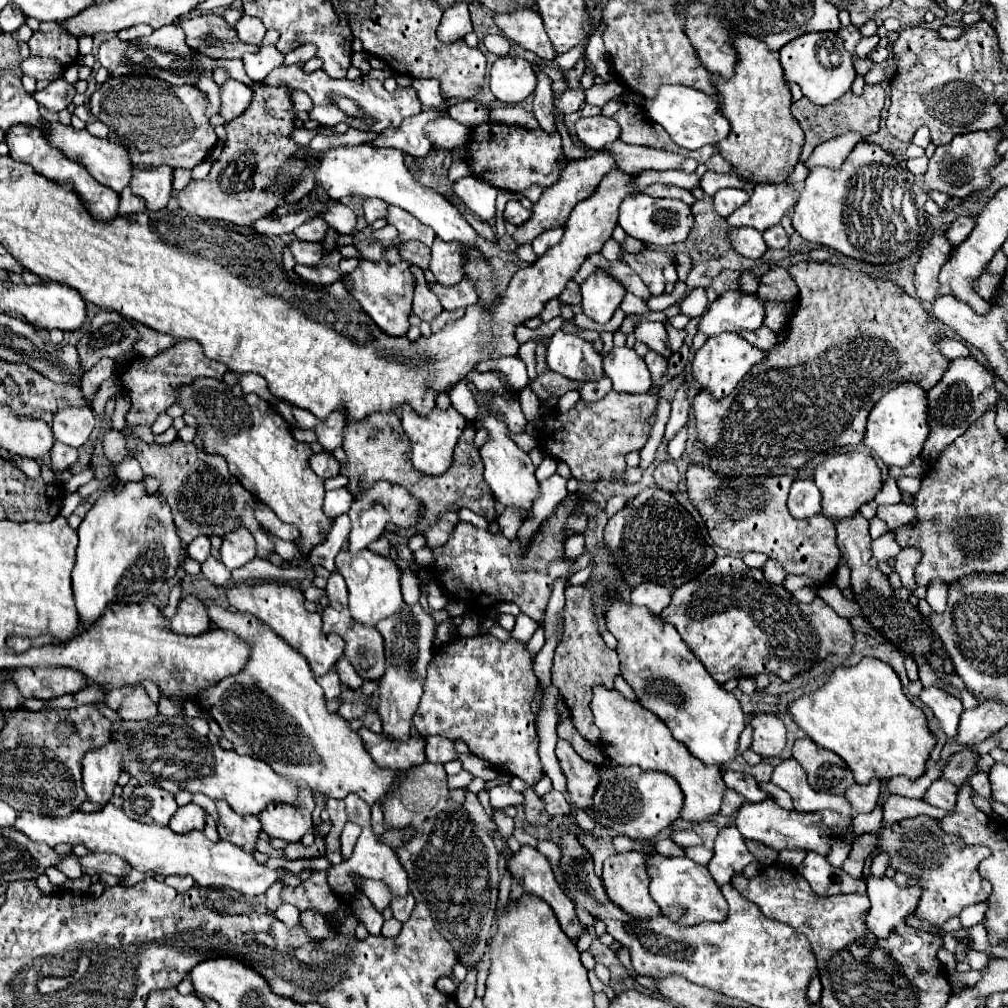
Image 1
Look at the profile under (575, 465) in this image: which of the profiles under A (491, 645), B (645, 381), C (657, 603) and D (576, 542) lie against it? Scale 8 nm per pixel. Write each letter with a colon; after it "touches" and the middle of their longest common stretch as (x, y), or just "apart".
A: apart
B: touches (629, 392)
C: apart
D: apart

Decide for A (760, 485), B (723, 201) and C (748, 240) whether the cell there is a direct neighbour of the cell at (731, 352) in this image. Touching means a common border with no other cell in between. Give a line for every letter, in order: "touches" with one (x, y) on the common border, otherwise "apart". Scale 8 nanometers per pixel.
A: apart
B: apart
C: apart

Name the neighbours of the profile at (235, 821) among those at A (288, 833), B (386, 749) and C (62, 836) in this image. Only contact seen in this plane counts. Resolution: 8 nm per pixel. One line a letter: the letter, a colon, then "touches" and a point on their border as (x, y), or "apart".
A: touches (260, 822)
B: apart
C: touches (237, 844)

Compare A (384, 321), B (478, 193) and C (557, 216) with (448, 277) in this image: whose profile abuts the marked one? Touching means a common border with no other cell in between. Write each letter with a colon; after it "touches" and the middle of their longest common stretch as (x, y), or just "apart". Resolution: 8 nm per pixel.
A: apart
B: apart
C: apart

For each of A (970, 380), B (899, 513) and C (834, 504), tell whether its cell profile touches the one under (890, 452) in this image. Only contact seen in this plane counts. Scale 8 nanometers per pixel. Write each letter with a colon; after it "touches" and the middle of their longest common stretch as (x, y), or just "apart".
A: touches (926, 421)
B: apart
C: touches (869, 452)

